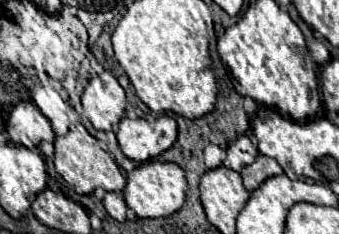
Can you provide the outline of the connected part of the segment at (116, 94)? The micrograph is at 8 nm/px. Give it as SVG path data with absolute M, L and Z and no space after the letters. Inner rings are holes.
M110 72L94 76L81 96L82 108L96 130L110 132L116 130L124 116L126 94L124 88Z

